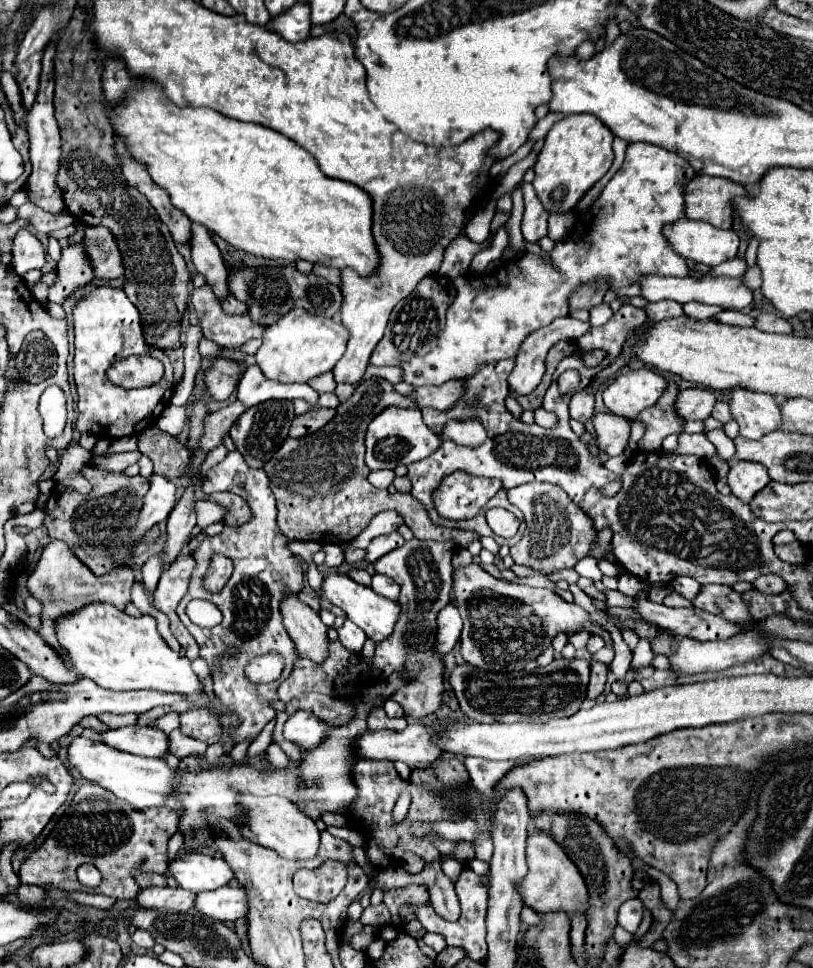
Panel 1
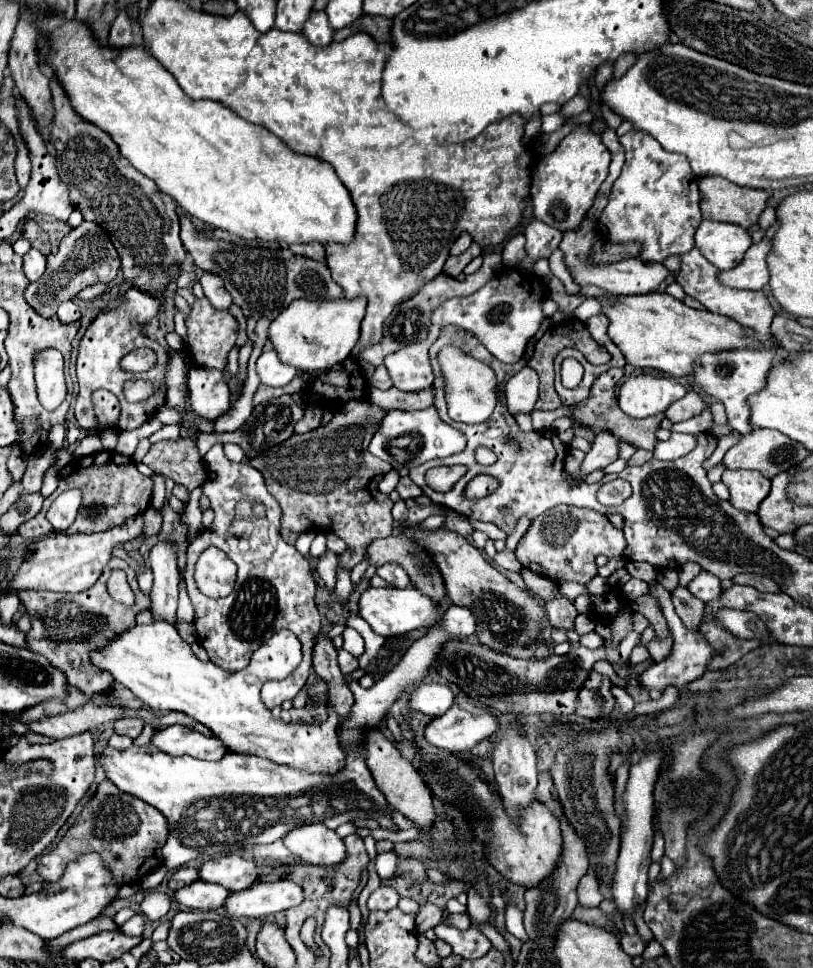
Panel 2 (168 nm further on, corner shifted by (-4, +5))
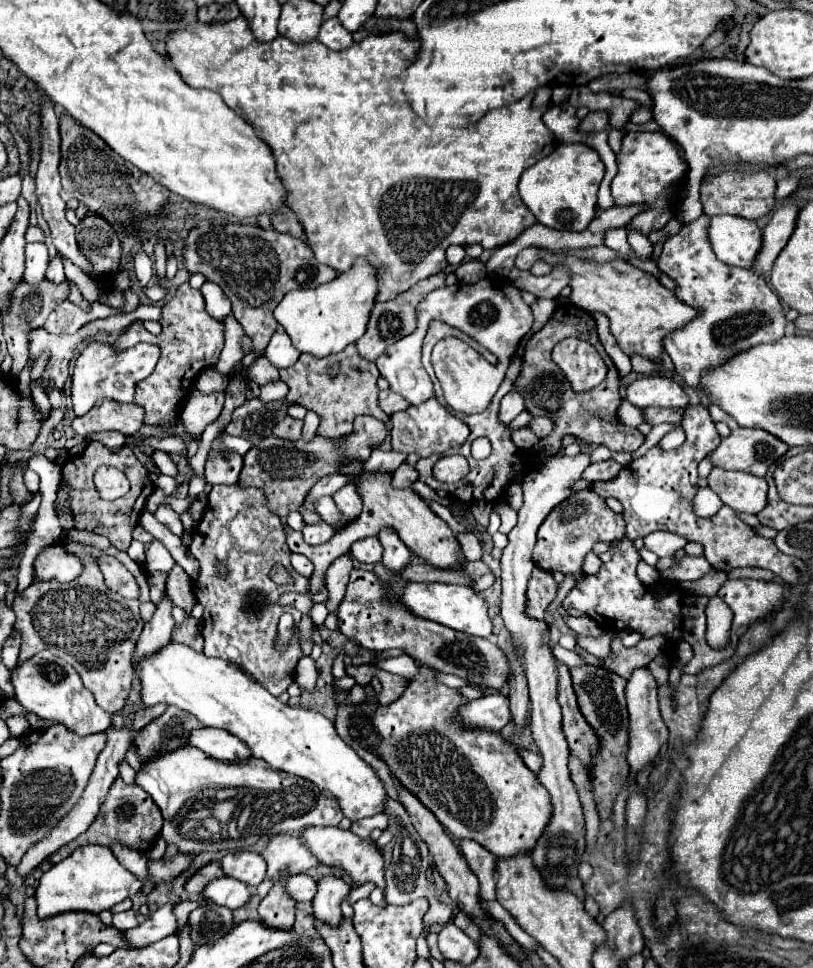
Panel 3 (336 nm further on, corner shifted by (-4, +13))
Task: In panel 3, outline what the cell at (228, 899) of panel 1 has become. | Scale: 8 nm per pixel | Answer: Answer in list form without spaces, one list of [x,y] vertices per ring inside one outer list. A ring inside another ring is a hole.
[[[295,874],[287,878],[287,890],[297,902],[311,902],[317,892],[317,882],[307,874]]]

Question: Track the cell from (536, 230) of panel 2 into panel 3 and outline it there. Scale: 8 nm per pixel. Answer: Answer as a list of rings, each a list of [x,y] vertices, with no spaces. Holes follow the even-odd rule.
[[[529,246],[525,250],[521,250],[515,258],[515,268],[519,270],[529,270],[533,262],[537,262],[537,254],[539,254],[539,248],[537,246]]]

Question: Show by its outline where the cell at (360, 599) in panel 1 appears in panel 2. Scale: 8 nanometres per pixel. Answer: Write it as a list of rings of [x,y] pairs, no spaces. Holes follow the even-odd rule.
[[[369,586],[367,590],[361,592],[359,616],[369,622],[371,630],[375,634],[381,634],[387,640],[401,636],[401,634],[409,634],[413,630],[431,628],[439,620],[435,602],[415,588],[399,590],[399,588],[373,588],[373,586]]]

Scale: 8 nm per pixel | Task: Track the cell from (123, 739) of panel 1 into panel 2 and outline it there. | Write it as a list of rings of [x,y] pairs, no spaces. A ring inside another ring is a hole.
[[[167,726],[157,728],[151,736],[151,746],[171,756],[193,756],[199,760],[219,760],[227,748],[217,738],[207,738],[189,726]]]

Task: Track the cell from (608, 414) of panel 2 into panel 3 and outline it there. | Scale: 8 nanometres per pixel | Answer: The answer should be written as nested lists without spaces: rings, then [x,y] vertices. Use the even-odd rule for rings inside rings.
[[[565,302],[561,306],[555,308],[553,316],[549,318],[549,322],[531,336],[531,340],[525,344],[525,352],[523,352],[523,364],[521,364],[521,372],[513,384],[515,390],[519,390],[525,398],[525,410],[533,416],[547,416],[553,420],[555,428],[553,432],[541,440],[541,450],[545,454],[557,454],[559,450],[559,442],[565,434],[573,434],[579,440],[585,440],[589,444],[601,444],[607,446],[613,452],[635,452],[641,444],[643,444],[643,436],[637,432],[631,432],[623,426],[619,426],[617,422],[617,406],[621,402],[622,397],[619,394],[619,374],[615,364],[611,362],[611,358],[607,356],[595,328],[595,320],[591,318],[591,314],[587,314],[585,310],[573,306],[571,302]],[[563,338],[581,338],[590,342],[600,354],[601,358],[607,364],[607,375],[601,386],[596,386],[595,390],[587,390],[581,394],[575,394],[567,382],[567,378],[563,376],[563,372],[553,362],[551,358],[551,350],[563,340]]]

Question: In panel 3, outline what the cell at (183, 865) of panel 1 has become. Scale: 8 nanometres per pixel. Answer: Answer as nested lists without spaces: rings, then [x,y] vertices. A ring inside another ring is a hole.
[[[247,850],[227,854],[221,860],[221,866],[223,866],[227,876],[245,882],[251,888],[257,888],[263,882],[265,872],[267,872],[265,858],[257,852],[247,852]]]

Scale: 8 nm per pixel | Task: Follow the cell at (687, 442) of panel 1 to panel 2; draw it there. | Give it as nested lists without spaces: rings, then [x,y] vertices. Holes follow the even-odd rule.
[[[673,432],[669,440],[657,442],[657,446],[655,446],[655,458],[657,460],[677,460],[677,458],[689,454],[695,446],[697,446],[697,438],[693,434]]]

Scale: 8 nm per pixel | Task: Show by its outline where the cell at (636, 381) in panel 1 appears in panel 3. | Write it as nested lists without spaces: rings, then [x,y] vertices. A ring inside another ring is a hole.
[[[639,376],[627,388],[627,400],[637,408],[661,406],[661,408],[687,408],[689,396],[683,388],[663,376]]]

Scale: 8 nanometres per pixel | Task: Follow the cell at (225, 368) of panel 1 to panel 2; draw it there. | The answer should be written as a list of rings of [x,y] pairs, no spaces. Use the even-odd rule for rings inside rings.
[[[193,366],[189,370],[189,392],[191,408],[205,420],[217,420],[229,410],[231,394],[223,372],[205,366]]]

